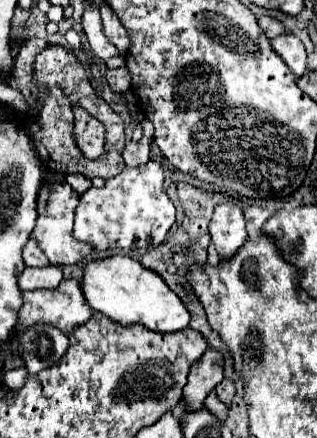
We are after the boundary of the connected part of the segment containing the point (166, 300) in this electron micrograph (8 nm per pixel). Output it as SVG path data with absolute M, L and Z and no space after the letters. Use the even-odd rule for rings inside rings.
M110 256L104 260L88 262L84 266L80 288L92 310L106 314L120 324L140 322L154 332L178 332L190 322L186 306L170 290L170 286L162 282L160 274L144 268L140 262L128 256Z

